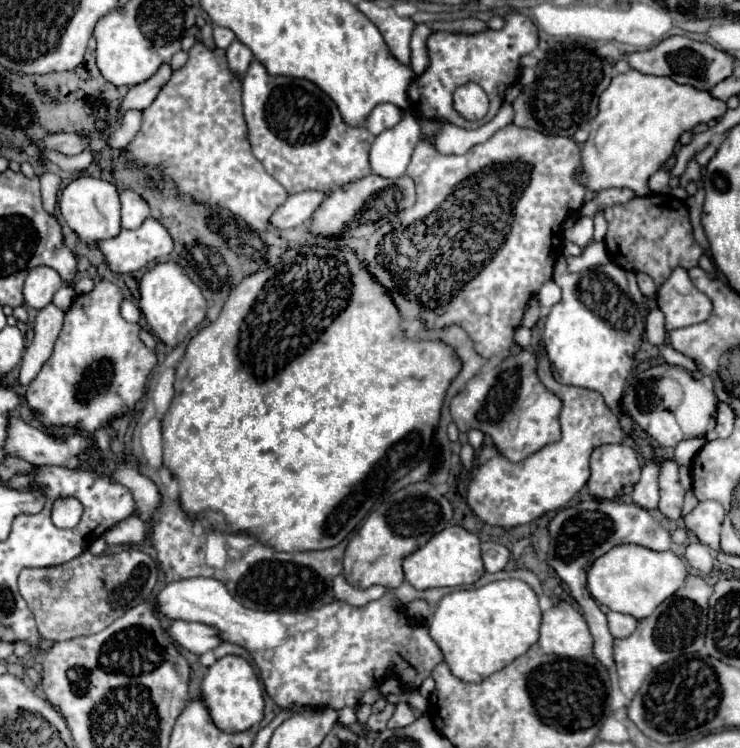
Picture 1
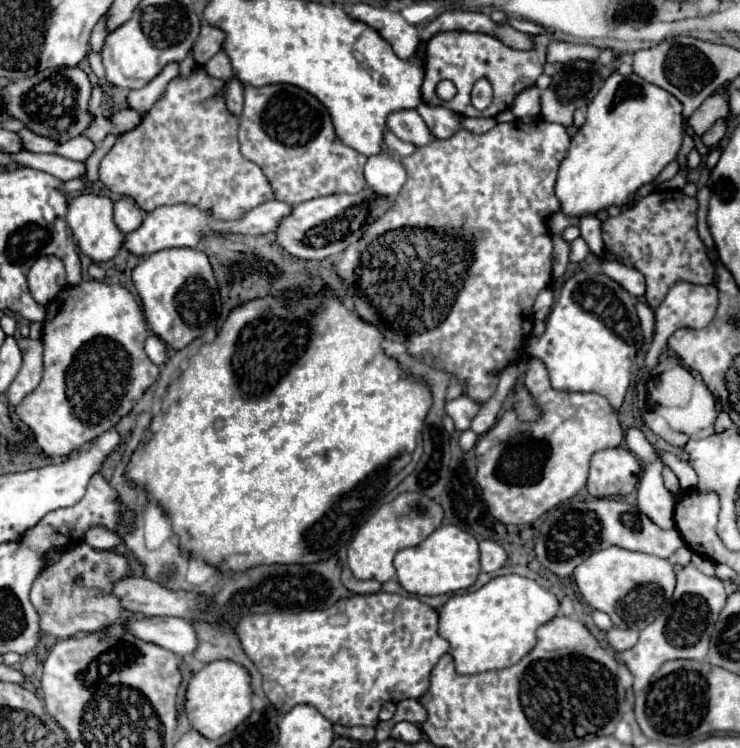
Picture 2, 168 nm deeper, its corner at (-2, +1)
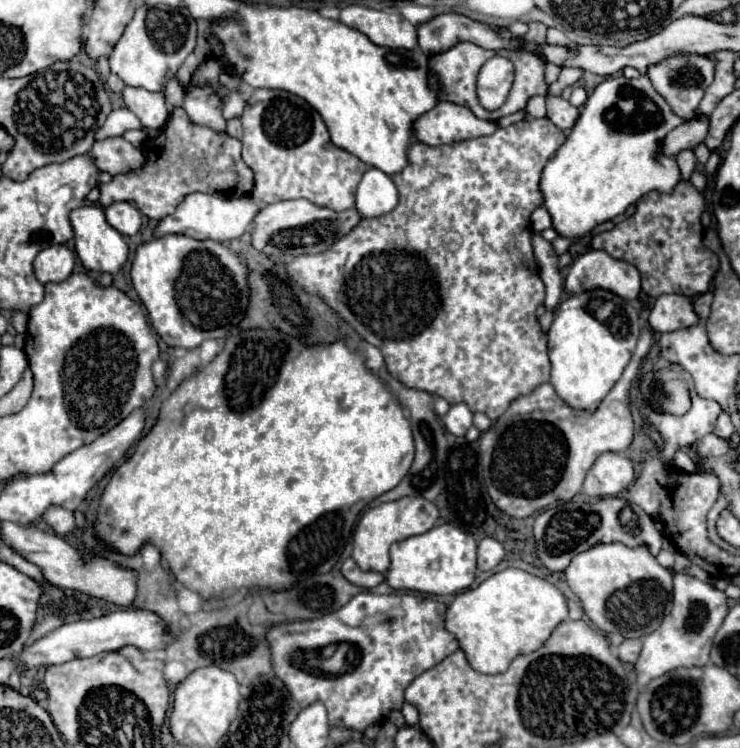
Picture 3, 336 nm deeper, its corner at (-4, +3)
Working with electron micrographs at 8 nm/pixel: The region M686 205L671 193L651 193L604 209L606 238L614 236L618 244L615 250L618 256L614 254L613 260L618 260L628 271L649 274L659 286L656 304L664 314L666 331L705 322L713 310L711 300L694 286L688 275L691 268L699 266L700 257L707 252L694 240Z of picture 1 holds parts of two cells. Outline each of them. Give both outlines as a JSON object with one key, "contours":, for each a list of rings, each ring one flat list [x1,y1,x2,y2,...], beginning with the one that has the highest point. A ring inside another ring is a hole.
{"contours":[[[658,193,632,198,625,204,616,204,604,209,607,221,606,238,614,236,618,249,613,260,618,260,628,271,649,274,657,286,669,278,672,270,680,266,686,271,699,266,700,257,707,253,694,240,693,225,685,201,671,193]],[[680,266,674,268,669,278,659,286,656,304,664,314,666,331,705,322,713,310,711,300,694,286,688,271]]]}

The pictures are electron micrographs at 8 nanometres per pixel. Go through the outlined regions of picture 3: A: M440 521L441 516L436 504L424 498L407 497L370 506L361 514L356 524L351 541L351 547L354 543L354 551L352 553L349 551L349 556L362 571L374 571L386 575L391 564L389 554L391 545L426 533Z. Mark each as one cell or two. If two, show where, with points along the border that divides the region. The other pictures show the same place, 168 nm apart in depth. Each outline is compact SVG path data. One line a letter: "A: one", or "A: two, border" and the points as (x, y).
A: one

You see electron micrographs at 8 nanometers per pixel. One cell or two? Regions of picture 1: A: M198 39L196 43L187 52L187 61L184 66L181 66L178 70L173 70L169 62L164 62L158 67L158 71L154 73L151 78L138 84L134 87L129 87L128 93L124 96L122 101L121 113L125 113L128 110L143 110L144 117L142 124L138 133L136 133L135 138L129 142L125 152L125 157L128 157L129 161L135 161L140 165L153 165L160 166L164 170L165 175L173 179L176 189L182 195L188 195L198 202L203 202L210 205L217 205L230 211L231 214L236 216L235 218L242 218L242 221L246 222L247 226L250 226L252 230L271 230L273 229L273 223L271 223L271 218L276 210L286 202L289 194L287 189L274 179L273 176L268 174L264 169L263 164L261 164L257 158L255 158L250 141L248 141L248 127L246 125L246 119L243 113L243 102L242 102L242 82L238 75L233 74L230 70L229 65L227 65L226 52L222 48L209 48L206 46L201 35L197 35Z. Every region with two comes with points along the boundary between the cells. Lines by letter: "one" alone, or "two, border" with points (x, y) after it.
A: two, border (173, 70), (169, 80), (159, 90), (145, 110)

